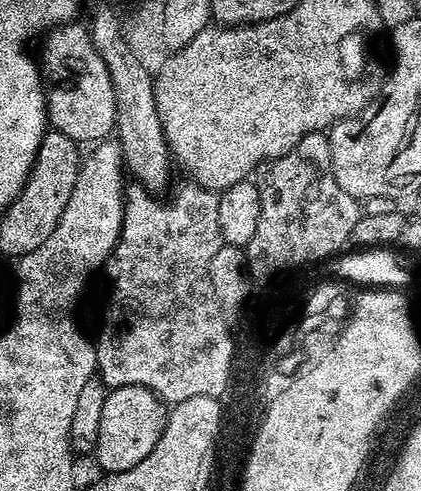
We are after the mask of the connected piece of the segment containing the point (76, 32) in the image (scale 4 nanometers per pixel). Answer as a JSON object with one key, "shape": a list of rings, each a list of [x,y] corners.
{"shape":[[[68,21],[46,32],[43,56],[38,56],[37,67],[45,84],[48,124],[75,143],[91,145],[114,132],[115,94],[109,69],[93,45],[90,30],[75,22]]]}

